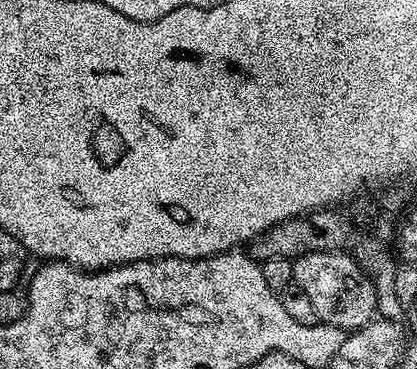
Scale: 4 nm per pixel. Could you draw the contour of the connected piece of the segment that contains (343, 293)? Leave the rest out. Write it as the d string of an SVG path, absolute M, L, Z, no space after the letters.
M310 252L295 259L292 264L292 281L314 303L321 322L337 326L339 330L360 330L377 317L376 289L364 267L348 252Z

